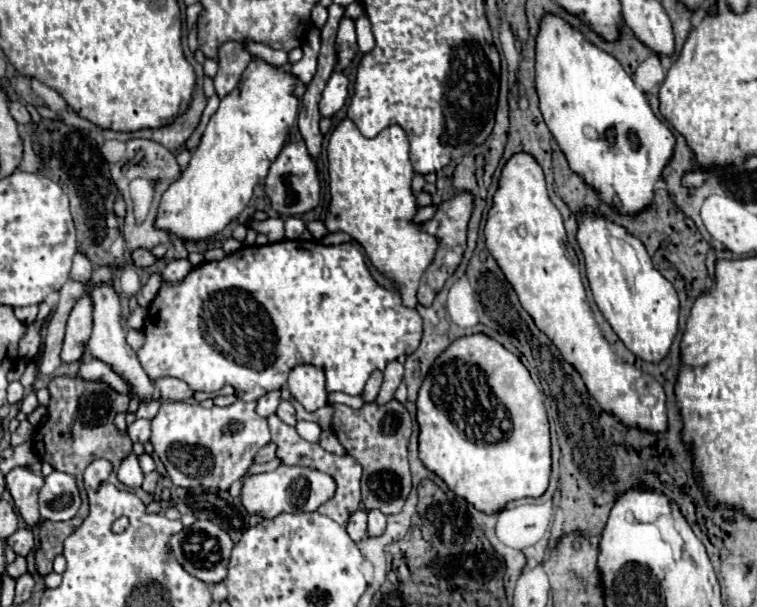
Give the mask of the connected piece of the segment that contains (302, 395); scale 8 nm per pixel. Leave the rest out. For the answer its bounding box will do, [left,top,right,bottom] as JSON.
[288,365,328,411]

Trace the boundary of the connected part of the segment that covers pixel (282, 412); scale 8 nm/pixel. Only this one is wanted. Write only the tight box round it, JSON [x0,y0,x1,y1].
[276,401,296,425]

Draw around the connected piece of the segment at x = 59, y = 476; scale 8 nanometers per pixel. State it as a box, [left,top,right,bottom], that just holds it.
[40,471,80,521]

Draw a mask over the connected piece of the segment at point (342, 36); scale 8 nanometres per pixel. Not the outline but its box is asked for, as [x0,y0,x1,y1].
[336,17,358,69]

